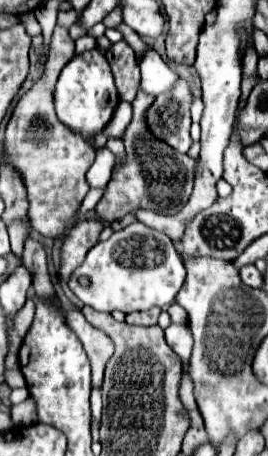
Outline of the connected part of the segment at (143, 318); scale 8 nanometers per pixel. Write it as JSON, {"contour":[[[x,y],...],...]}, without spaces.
{"contour":[[[155,307],[155,309],[149,309],[149,311],[139,311],[139,313],[129,313],[127,315],[127,323],[129,325],[141,325],[141,327],[151,327],[151,325],[157,325],[157,317],[159,317],[161,309]]]}

